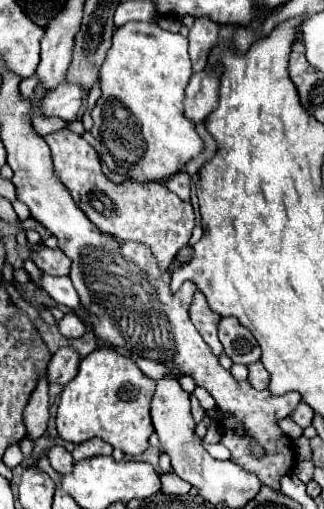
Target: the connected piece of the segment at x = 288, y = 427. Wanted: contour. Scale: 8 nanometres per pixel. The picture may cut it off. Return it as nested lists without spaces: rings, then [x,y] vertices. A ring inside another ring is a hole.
[[[286,417],[279,421],[279,427],[283,429],[283,433],[285,435],[289,435],[291,439],[297,439],[297,437],[301,437],[303,435],[303,429],[301,427],[297,427],[293,421],[291,421],[291,417]]]

